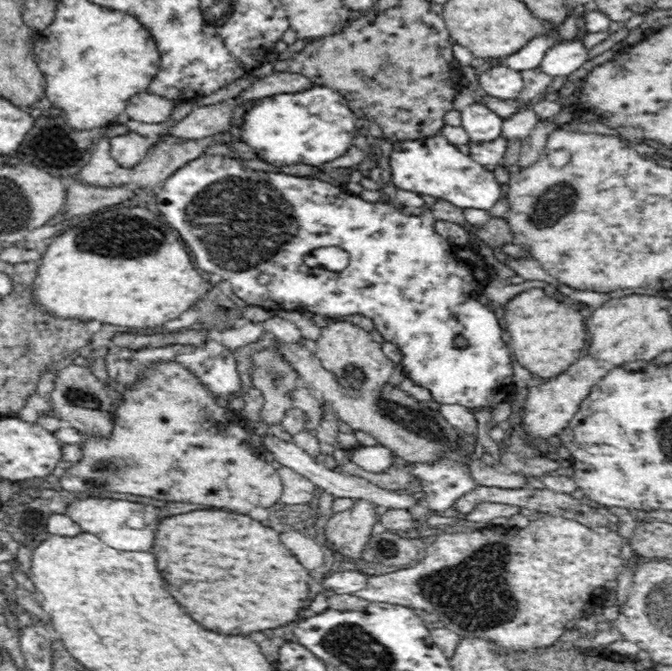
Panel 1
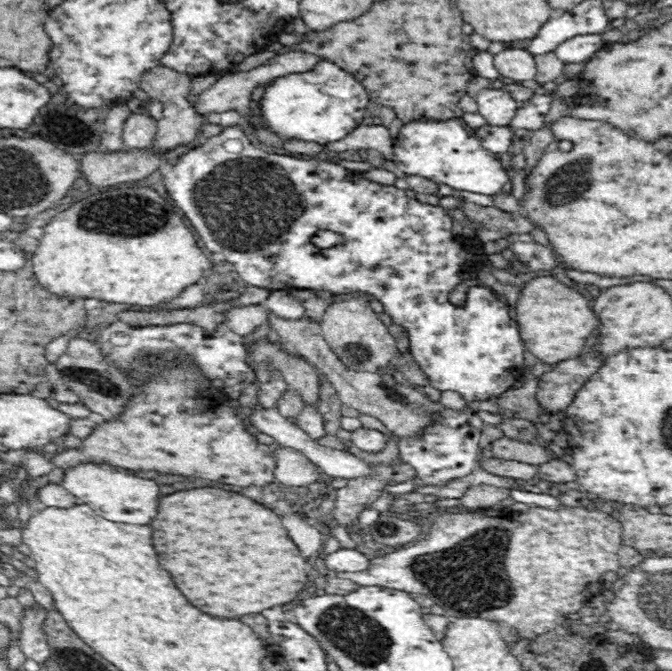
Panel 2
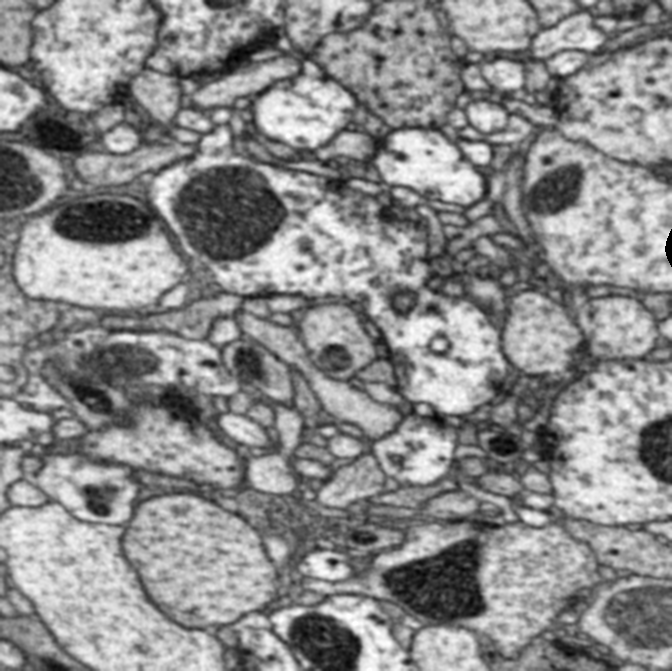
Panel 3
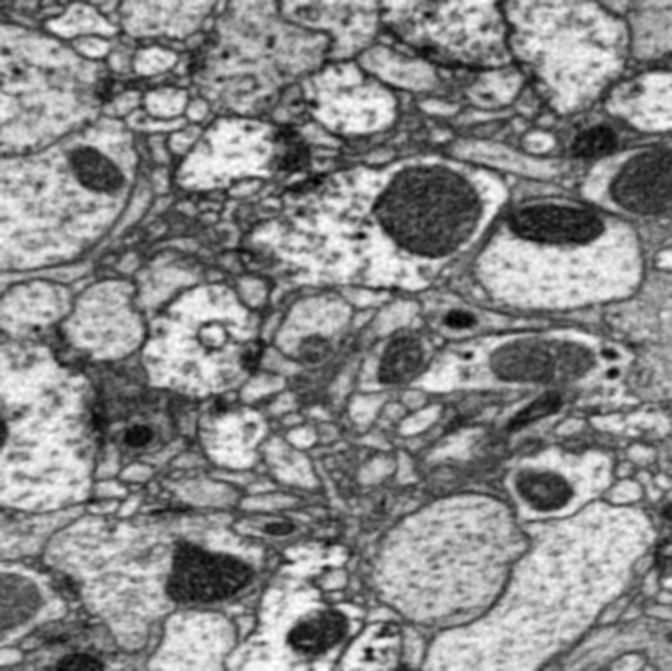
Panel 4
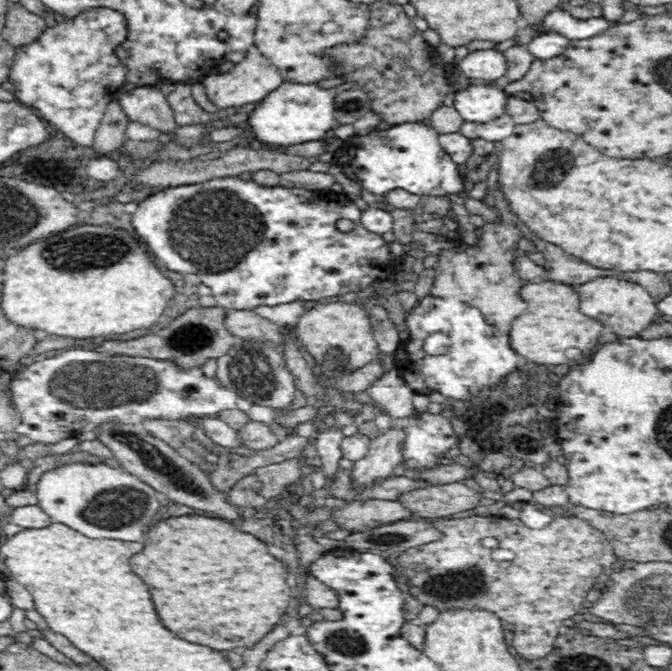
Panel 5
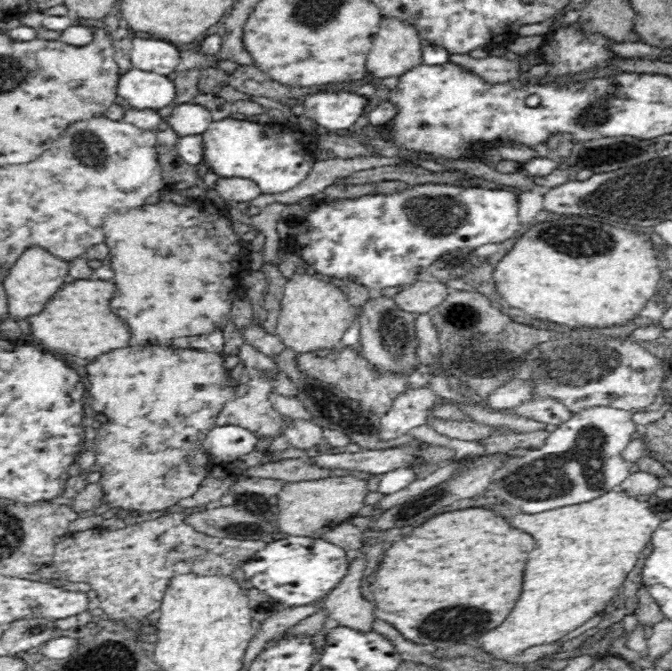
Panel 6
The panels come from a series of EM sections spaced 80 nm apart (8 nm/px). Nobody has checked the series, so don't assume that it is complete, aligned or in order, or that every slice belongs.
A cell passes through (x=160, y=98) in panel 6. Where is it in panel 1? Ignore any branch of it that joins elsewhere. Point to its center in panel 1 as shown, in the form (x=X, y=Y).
(x=482, y=125)

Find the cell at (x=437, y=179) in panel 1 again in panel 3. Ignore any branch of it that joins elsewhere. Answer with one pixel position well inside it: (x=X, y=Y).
(x=426, y=160)

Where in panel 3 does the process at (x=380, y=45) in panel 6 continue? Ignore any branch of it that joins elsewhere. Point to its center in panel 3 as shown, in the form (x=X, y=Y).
(x=252, y=81)

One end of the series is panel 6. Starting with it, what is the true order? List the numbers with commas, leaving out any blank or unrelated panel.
6, 5, 4, 3, 2, 1

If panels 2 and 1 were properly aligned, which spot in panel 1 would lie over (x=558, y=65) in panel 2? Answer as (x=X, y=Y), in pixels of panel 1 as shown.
(x=546, y=78)

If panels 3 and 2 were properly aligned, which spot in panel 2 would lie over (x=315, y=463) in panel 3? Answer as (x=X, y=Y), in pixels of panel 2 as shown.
(x=339, y=455)

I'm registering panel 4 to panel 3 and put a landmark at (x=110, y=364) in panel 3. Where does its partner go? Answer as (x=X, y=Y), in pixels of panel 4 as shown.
(x=540, y=362)

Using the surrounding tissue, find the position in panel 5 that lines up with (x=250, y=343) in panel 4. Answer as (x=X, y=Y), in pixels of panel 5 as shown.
(x=401, y=352)

